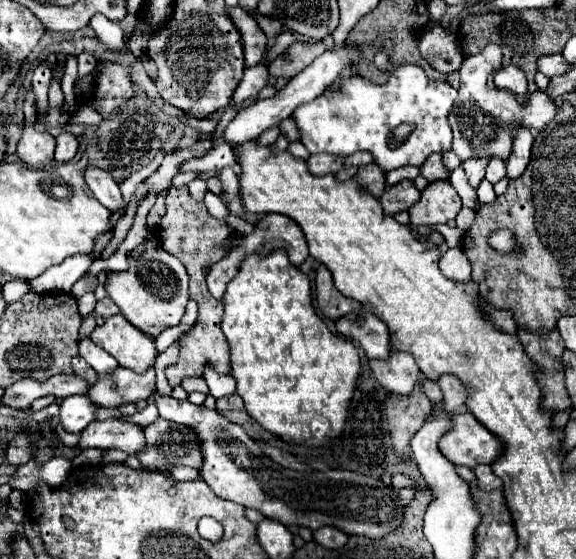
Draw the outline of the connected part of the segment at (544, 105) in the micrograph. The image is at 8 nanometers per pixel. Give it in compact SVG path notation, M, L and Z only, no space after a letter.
M487 45L481 53L467 57L461 65L459 97L453 103L453 109L449 111L449 125L453 129L453 151L463 161L469 157L489 157L489 155L495 155L507 161L513 149L515 123L521 123L519 127L525 127L525 129L541 131L545 129L545 125L553 121L557 113L557 105L543 91L531 93L529 101L521 105L513 93L505 89L497 89L493 85L493 75L501 69L501 63L503 63L501 47Z

